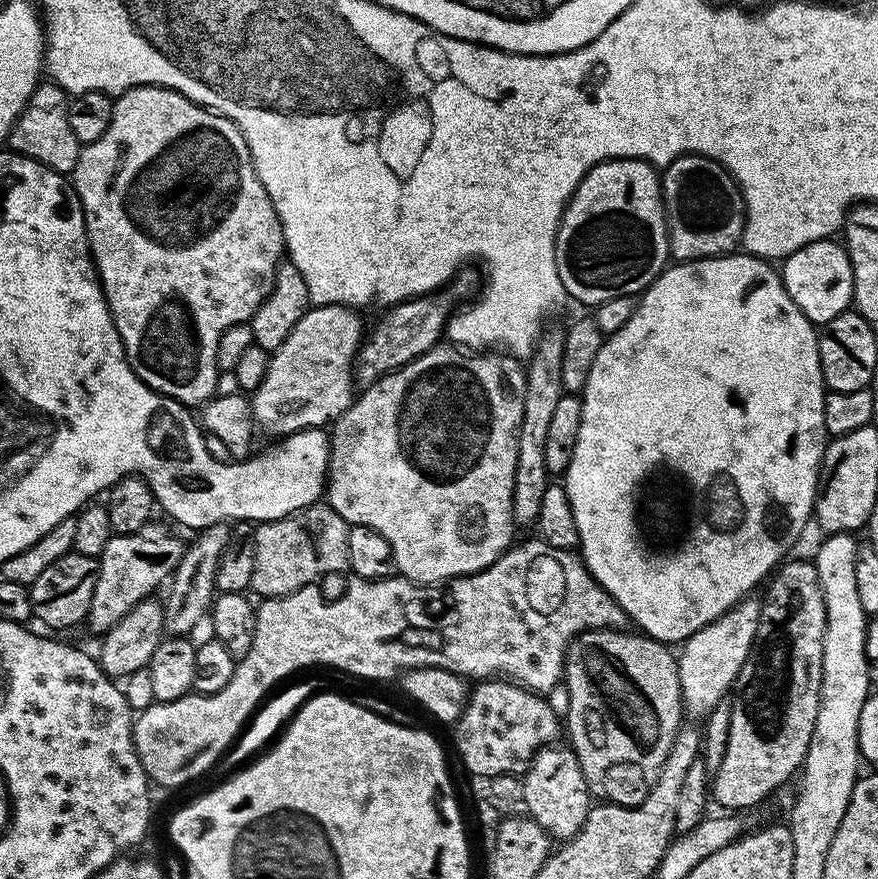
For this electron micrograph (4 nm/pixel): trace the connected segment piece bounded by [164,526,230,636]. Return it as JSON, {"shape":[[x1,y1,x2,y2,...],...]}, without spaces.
{"shape":[[224,526,205,528,199,533,200,536,193,544,189,543,184,550,184,557,180,565,170,577,172,593,164,604,164,630,168,636,188,636,191,628,200,619,209,615,212,601,217,595,216,571,220,556,229,547,230,532]]}

